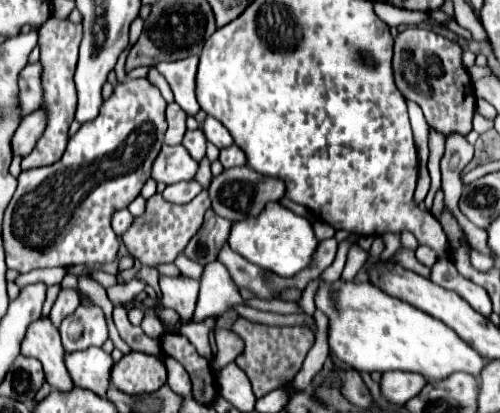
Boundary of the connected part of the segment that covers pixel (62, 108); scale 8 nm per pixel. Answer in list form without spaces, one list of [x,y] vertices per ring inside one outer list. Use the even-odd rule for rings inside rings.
[[[50,19],[40,27],[40,51],[42,51],[42,85],[44,85],[44,107],[48,109],[48,127],[44,135],[40,137],[38,145],[30,155],[22,159],[22,169],[32,169],[32,167],[44,167],[56,163],[62,153],[66,151],[68,143],[68,127],[74,121],[74,111],[76,111],[76,87],[74,87],[74,71],[76,71],[76,61],[78,61],[78,47],[82,41],[82,29],[80,25],[70,23],[68,19]]]

